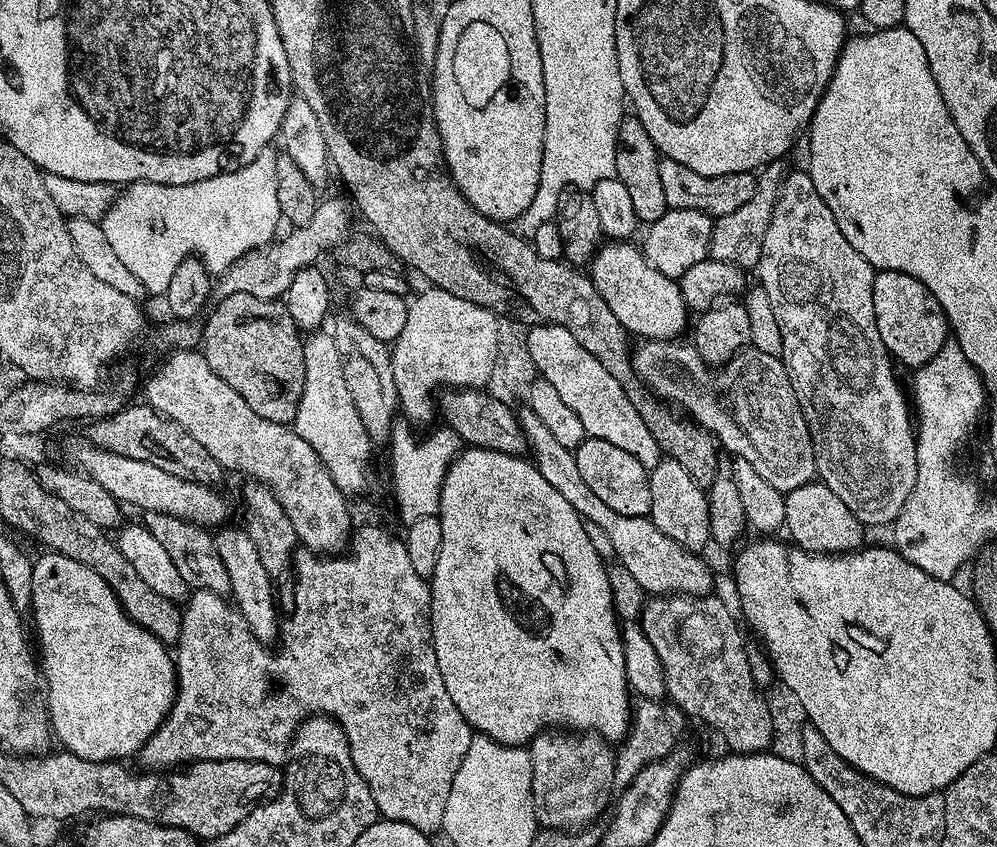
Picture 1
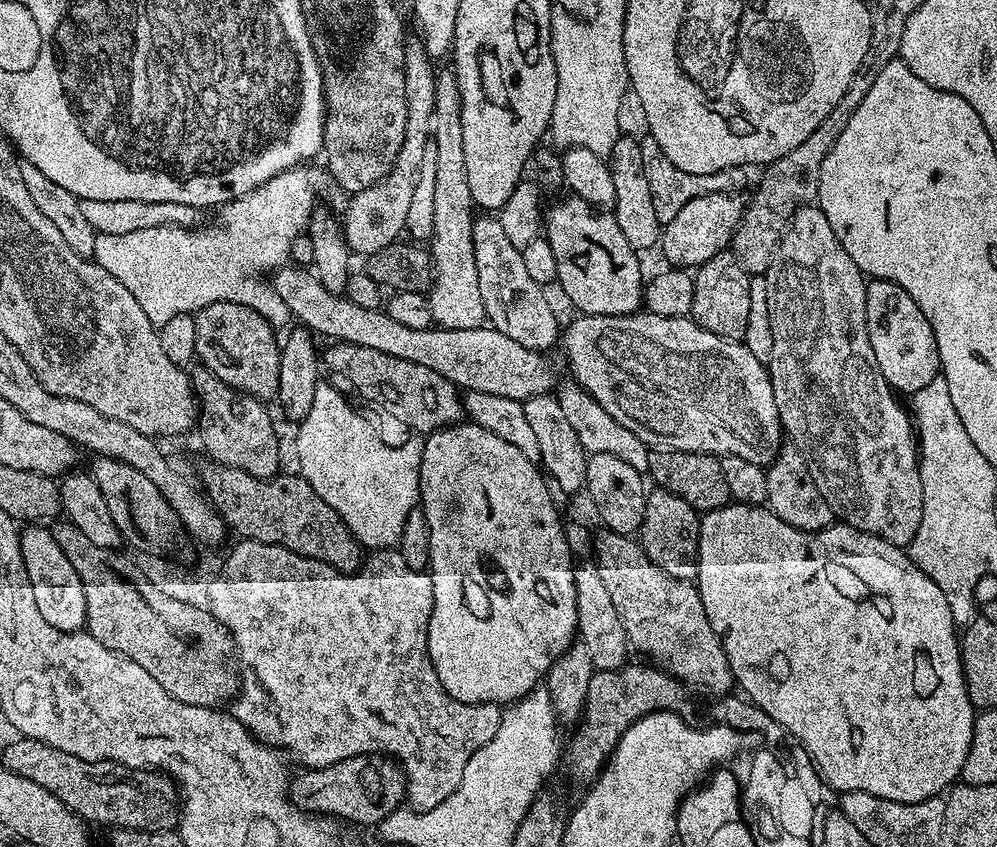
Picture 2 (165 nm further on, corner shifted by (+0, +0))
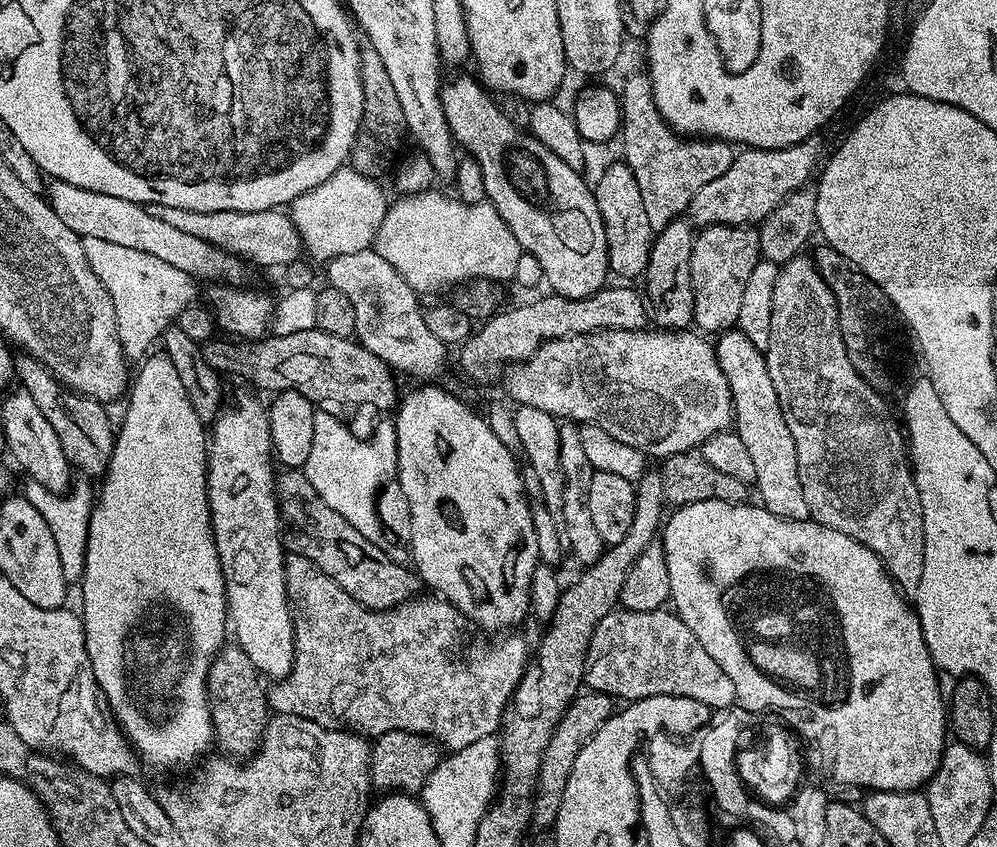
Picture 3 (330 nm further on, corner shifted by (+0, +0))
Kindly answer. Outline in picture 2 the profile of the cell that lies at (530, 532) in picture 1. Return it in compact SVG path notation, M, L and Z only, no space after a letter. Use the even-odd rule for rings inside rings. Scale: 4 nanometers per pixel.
M459 422L427 433L420 463L420 504L429 524L430 546L427 567L430 569L434 586L428 649L430 662L434 662L434 670L438 674L438 682L442 682L446 694L450 694L450 698L458 698L458 702L507 706L521 700L545 679L552 664L577 639L579 618L575 594L576 568L574 563L572 564L574 552L569 547L565 521L560 520L560 512L552 501L551 491L553 492L553 489L545 473L530 458L526 458L526 454L522 454L518 446L510 446L510 442L502 442L498 434L490 434L490 430L482 426L471 422Z

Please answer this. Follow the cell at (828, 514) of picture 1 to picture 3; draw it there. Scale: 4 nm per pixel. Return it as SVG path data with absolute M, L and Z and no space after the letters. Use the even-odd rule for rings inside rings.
M739 330L719 333L714 347L716 361L722 366L722 374L726 374L726 382L730 382L734 430L742 438L742 443L754 462L754 488L755 491L756 488L760 491L759 503L767 512L783 520L809 519L806 497L802 494L802 478L798 474L798 454L794 446L794 434L790 434L790 426L786 426L784 407L778 402L774 382L770 382L770 370L764 361L764 352L758 346L754 346L754 342L750 342L750 338L746 338L746 334Z

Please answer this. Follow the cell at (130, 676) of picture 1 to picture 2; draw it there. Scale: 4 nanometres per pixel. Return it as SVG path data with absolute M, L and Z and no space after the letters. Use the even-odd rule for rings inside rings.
M28 526L20 533L20 549L22 562L26 562L26 574L30 578L30 586L34 586L34 602L38 602L38 610L50 626L58 626L58 630L79 632L86 624L86 594L82 594L82 582L70 566L70 558L62 554L62 546L58 546L55 535L44 526Z

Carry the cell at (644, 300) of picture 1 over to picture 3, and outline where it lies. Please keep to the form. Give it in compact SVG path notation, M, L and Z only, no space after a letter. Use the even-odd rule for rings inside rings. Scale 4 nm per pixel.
M475 75L472 76L456 76L453 80L445 79L440 85L440 105L442 106L442 114L448 123L448 129L452 132L452 139L456 141L461 149L464 148L469 157L478 162L478 166L482 170L482 182L484 183L484 194L489 204L494 206L494 210L498 210L498 214L506 226L510 226L510 230L514 234L514 238L518 238L521 249L530 254L534 254L534 258L538 258L538 266L542 266L544 271L544 279L547 287L557 296L565 296L566 298L586 298L590 294L599 292L605 287L606 281L609 279L610 269L608 267L608 251L606 250L606 230L602 226L602 214L598 214L598 206L596 205L595 191L586 181L580 177L581 173L577 169L566 166L566 162L562 162L562 158L557 158L555 154L550 154L550 150L546 150L546 146L542 146L542 142L538 142L538 138L533 136L531 131L519 128L494 101L489 91L484 87L483 83Z

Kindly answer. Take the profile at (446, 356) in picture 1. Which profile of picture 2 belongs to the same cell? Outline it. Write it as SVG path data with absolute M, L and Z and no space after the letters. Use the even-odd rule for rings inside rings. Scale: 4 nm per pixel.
M455 71L435 73L434 110L432 111L432 138L434 145L434 198L432 199L432 287L426 295L430 302L433 321L442 328L478 328L485 323L482 290L478 288L478 266L474 264L474 238L472 221L474 205L470 194L470 181L466 179L466 153L462 151L462 98Z

